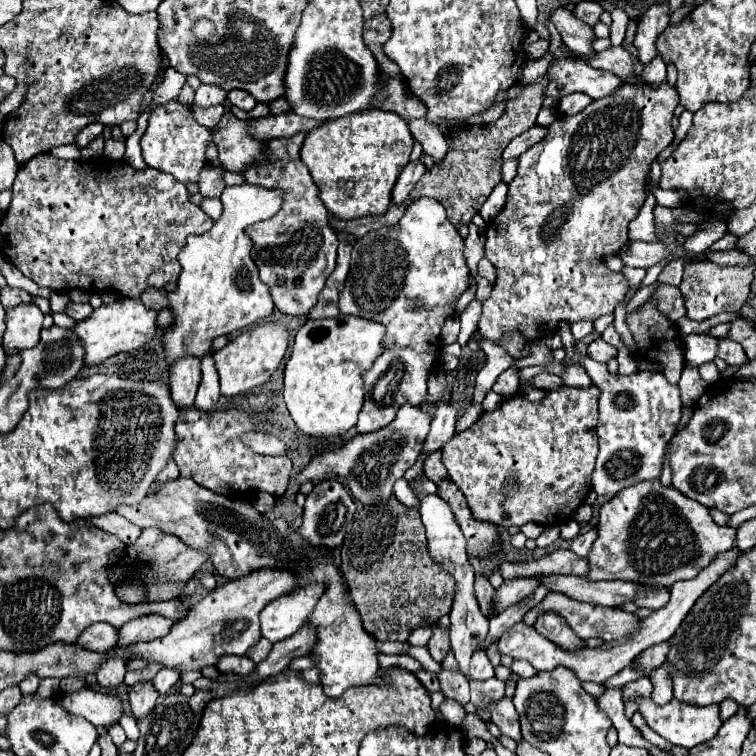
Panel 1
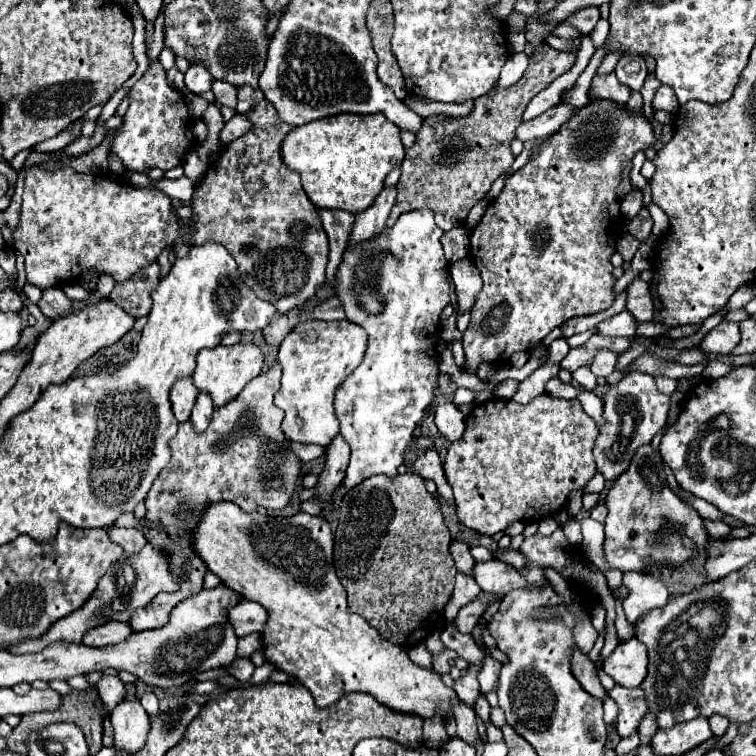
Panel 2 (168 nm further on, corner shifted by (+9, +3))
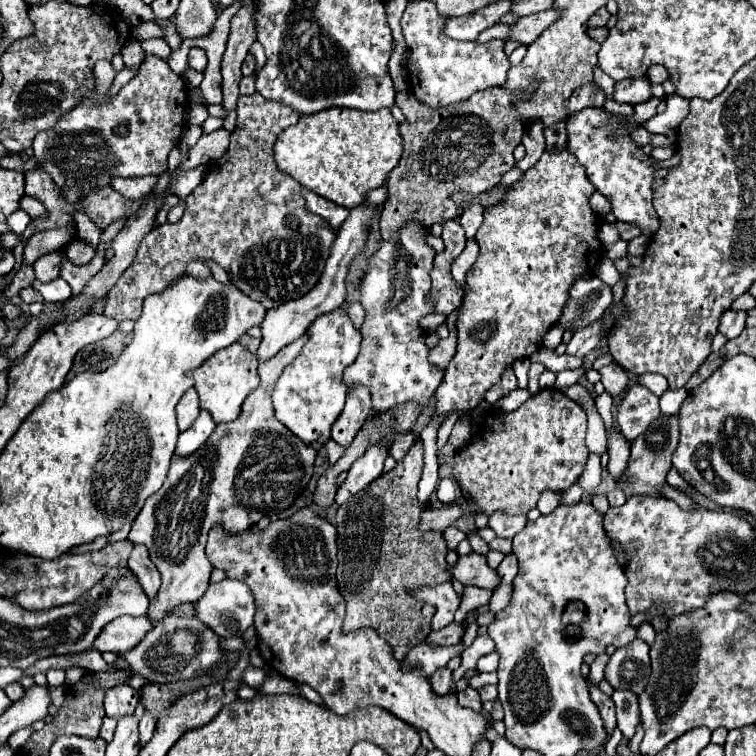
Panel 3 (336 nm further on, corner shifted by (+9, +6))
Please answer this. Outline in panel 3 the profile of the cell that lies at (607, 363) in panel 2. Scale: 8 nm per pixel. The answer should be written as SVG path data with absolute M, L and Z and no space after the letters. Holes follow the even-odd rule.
M615 362L601 368L599 372L601 372L601 382L603 382L605 390L613 396L613 402L619 402L619 396L627 390L627 382L629 382L627 372Z

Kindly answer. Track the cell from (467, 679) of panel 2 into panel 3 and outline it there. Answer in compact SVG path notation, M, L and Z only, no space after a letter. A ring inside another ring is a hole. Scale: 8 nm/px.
M467 688L467 690L457 692L457 700L459 700L459 706L471 708L473 712L481 712L481 698L475 688Z

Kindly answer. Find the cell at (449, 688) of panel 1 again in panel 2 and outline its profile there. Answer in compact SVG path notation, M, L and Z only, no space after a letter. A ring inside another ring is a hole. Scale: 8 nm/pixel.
M453 699L451 701L451 707L453 707L453 715L455 715L455 721L457 721L457 735L475 745L479 733L477 733L477 715L475 711L469 707L469 705L463 705L463 701L459 699Z

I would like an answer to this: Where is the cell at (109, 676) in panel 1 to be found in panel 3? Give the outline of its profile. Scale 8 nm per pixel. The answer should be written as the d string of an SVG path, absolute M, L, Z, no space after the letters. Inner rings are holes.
M129 684L115 686L105 696L105 710L109 718L123 718L123 714L133 714L139 704L139 692Z

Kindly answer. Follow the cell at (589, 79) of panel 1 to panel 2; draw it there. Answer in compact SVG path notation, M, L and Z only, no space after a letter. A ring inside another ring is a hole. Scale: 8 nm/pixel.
M605 73L605 75L595 75L591 79L591 97L595 99L613 99L619 103L627 103L629 99L629 87L619 83L615 73Z

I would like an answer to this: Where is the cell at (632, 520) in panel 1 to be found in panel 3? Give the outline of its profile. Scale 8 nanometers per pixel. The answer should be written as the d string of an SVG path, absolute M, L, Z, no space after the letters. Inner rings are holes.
M659 416L651 422L651 426L631 444L631 458L627 474L619 480L619 488L625 496L645 494L645 496L663 496L661 484L665 482L665 474L671 468L671 456L679 444L679 418L675 416Z

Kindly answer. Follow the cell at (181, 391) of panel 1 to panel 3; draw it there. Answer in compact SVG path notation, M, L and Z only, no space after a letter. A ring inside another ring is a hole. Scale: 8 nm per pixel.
M191 388L183 394L183 398L177 404L177 426L179 426L179 430L185 432L187 428L191 428L195 418L199 416L199 412L201 412L199 398L197 398L197 392Z

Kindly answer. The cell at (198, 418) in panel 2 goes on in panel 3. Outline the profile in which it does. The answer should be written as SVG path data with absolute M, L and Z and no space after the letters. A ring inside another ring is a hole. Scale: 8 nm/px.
M201 410L197 422L189 430L185 430L185 432L179 434L175 454L181 456L181 458L183 456L191 456L195 450L199 450L207 442L207 438L211 436L213 430L215 430L215 424L213 424L211 416L205 410Z

